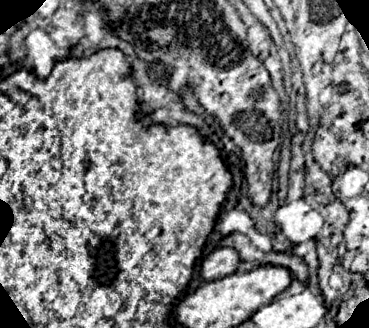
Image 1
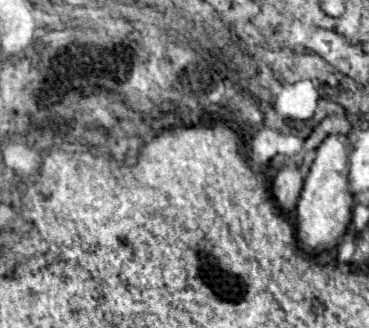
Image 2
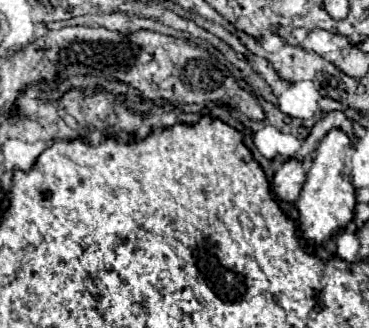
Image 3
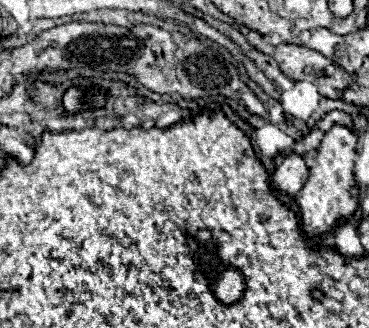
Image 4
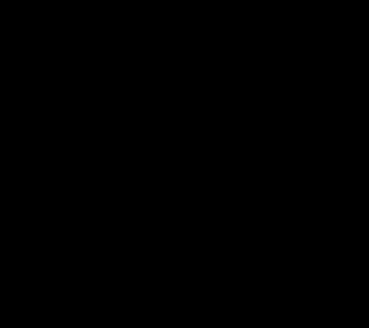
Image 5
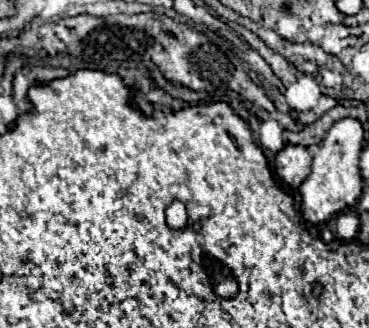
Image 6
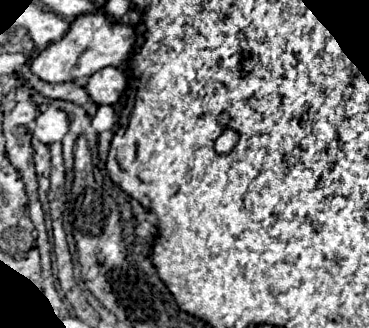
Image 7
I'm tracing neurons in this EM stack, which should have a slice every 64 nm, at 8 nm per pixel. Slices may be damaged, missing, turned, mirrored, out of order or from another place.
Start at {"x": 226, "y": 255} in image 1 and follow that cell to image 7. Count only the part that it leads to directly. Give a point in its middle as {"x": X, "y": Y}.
{"x": 105, "y": 87}

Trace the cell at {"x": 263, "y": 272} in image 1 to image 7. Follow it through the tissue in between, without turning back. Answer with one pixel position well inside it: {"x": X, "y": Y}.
{"x": 90, "y": 43}

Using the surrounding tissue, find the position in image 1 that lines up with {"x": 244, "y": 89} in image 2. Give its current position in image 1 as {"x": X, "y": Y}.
{"x": 280, "y": 172}

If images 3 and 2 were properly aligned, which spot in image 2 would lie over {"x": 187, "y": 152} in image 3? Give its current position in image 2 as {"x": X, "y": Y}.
{"x": 187, "y": 152}

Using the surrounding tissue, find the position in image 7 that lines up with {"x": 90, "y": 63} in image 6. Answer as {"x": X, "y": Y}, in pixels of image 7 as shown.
{"x": 175, "y": 302}

